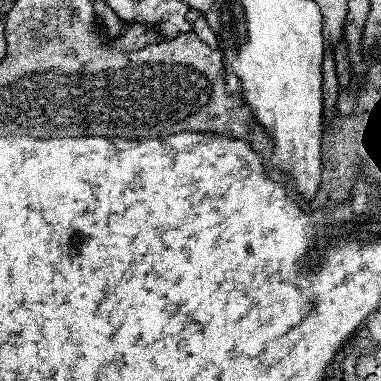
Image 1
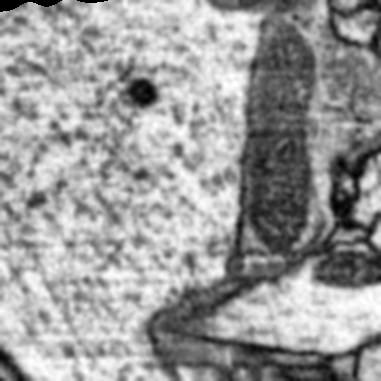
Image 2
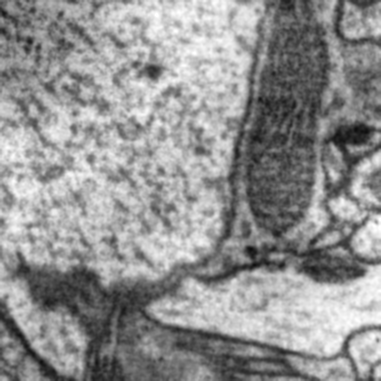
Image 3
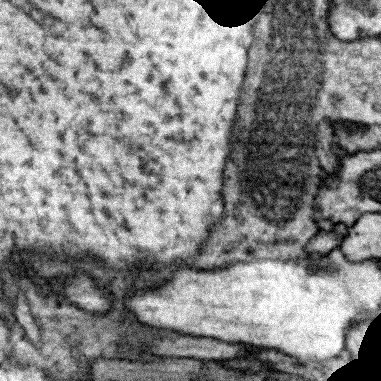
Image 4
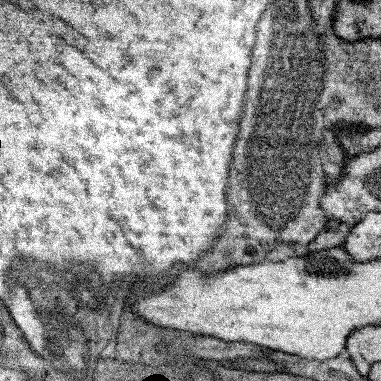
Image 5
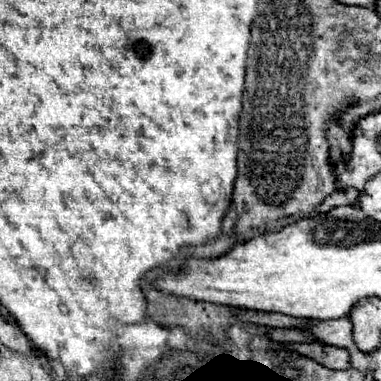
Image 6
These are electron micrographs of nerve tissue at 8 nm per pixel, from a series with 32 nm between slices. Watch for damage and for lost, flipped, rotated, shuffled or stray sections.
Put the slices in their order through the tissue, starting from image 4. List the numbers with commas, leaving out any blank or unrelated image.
4, 5, 3, 1, 6, 2

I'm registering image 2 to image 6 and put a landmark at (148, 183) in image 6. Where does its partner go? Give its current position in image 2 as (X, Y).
(151, 225)

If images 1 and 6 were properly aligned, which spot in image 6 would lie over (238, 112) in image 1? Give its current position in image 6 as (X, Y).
(245, 225)

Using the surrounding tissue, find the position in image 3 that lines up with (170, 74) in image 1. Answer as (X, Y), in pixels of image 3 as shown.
(297, 196)

